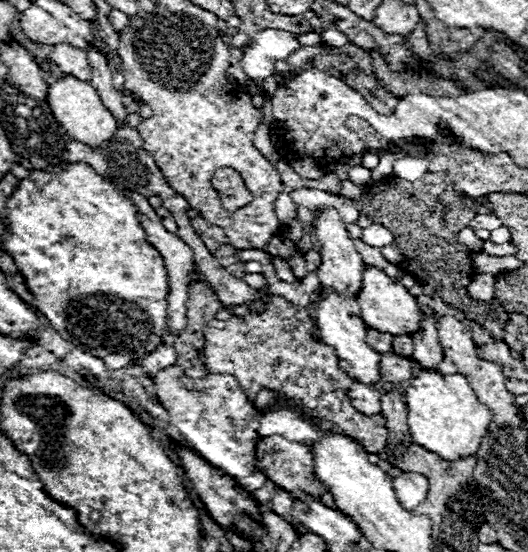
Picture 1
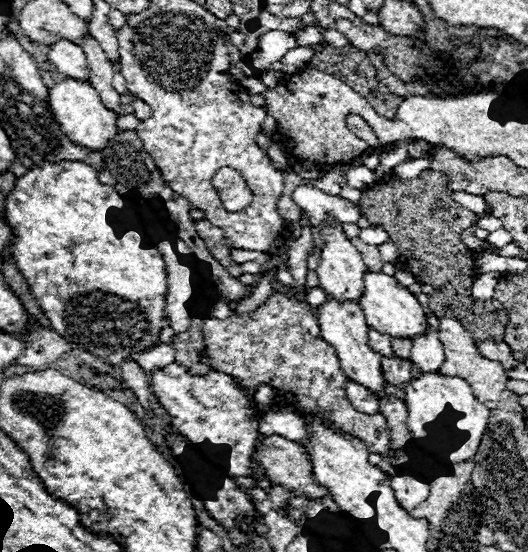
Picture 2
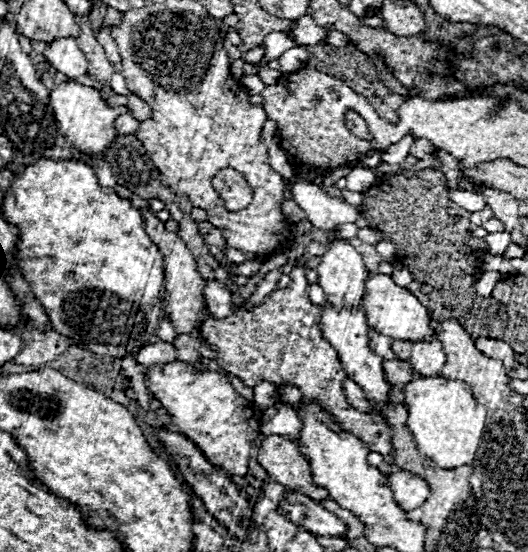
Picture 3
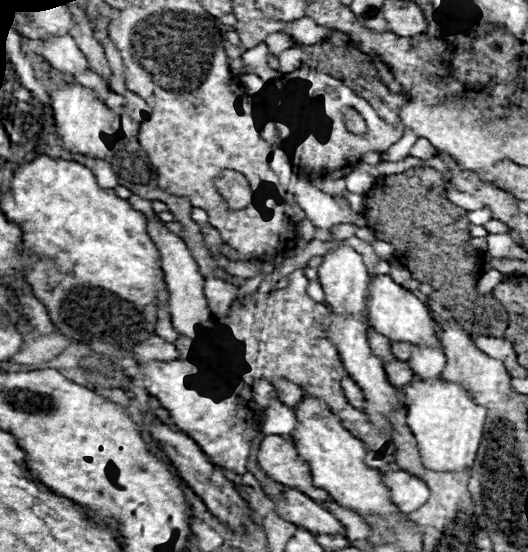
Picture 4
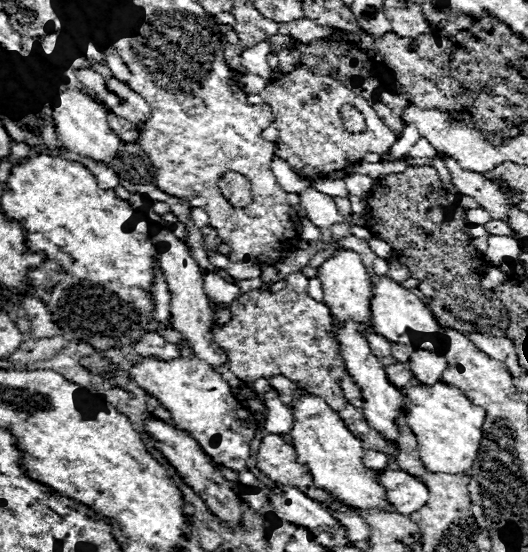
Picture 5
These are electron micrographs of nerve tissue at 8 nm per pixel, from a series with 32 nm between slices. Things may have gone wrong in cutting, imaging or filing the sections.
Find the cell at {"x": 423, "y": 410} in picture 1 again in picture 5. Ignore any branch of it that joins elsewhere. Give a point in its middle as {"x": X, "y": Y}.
{"x": 448, "y": 427}

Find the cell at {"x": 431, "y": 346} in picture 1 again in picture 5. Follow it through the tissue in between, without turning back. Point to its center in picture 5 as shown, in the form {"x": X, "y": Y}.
{"x": 427, "y": 366}

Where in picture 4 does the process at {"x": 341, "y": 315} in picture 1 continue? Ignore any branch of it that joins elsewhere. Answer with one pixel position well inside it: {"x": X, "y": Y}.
{"x": 350, "y": 333}

